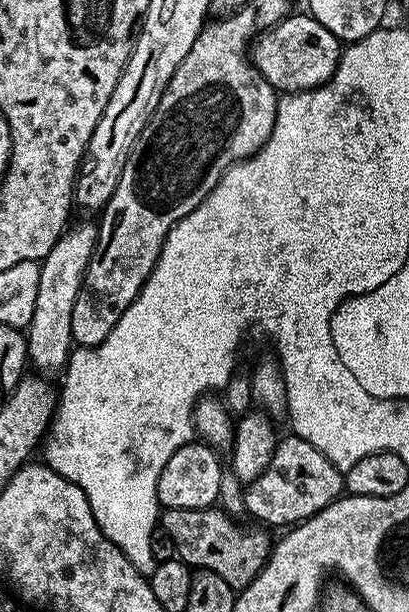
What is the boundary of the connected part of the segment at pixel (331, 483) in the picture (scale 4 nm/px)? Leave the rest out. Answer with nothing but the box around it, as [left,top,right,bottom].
[244,433,345,529]

